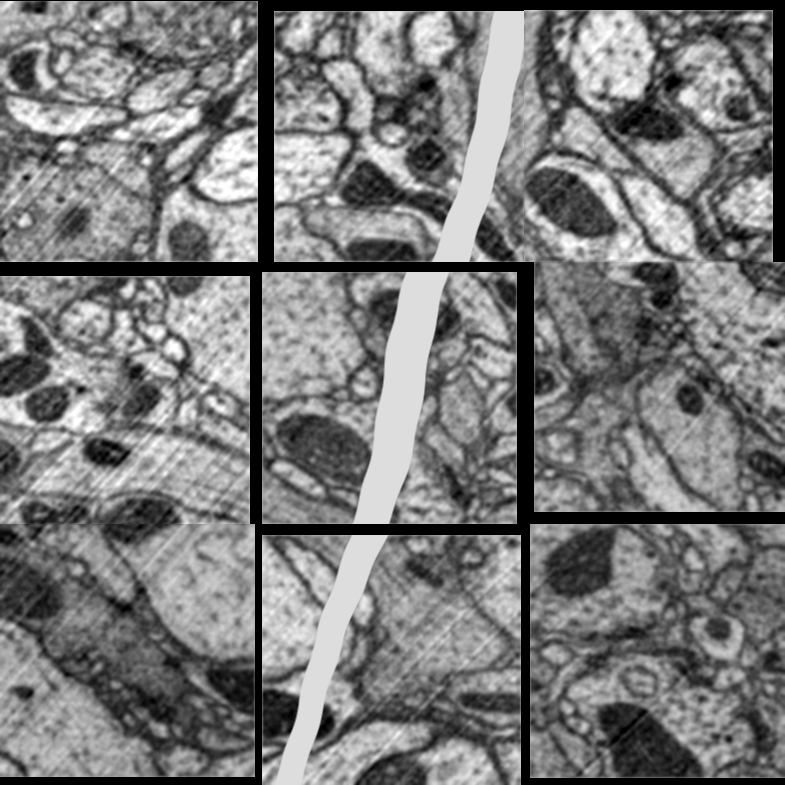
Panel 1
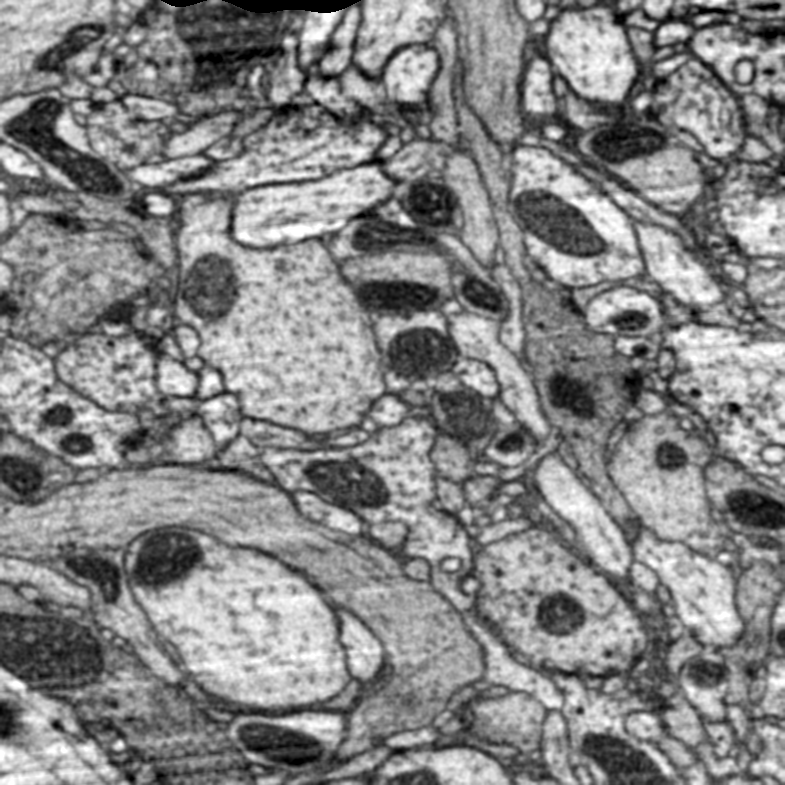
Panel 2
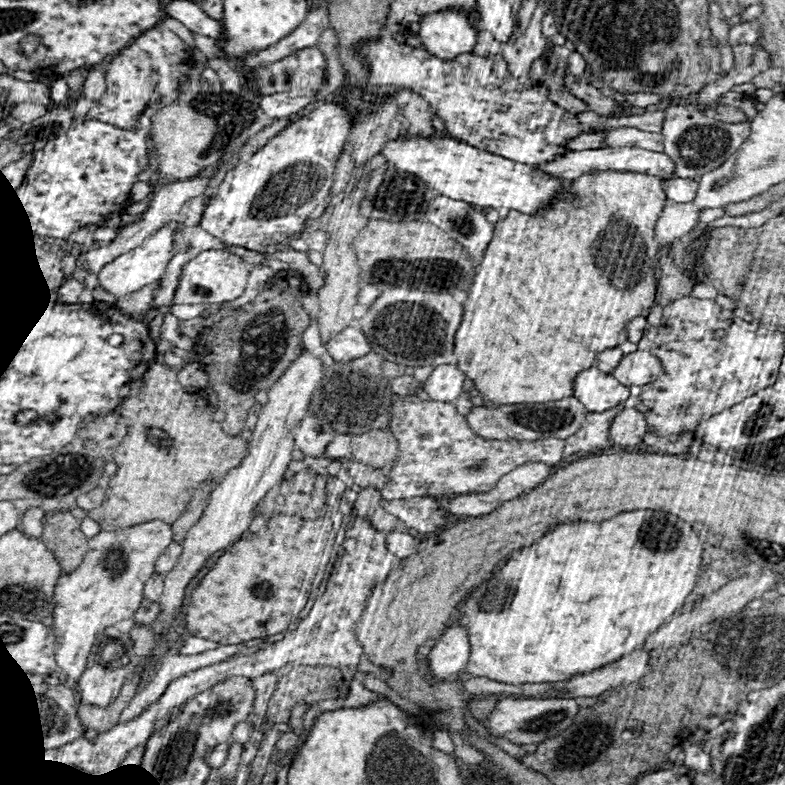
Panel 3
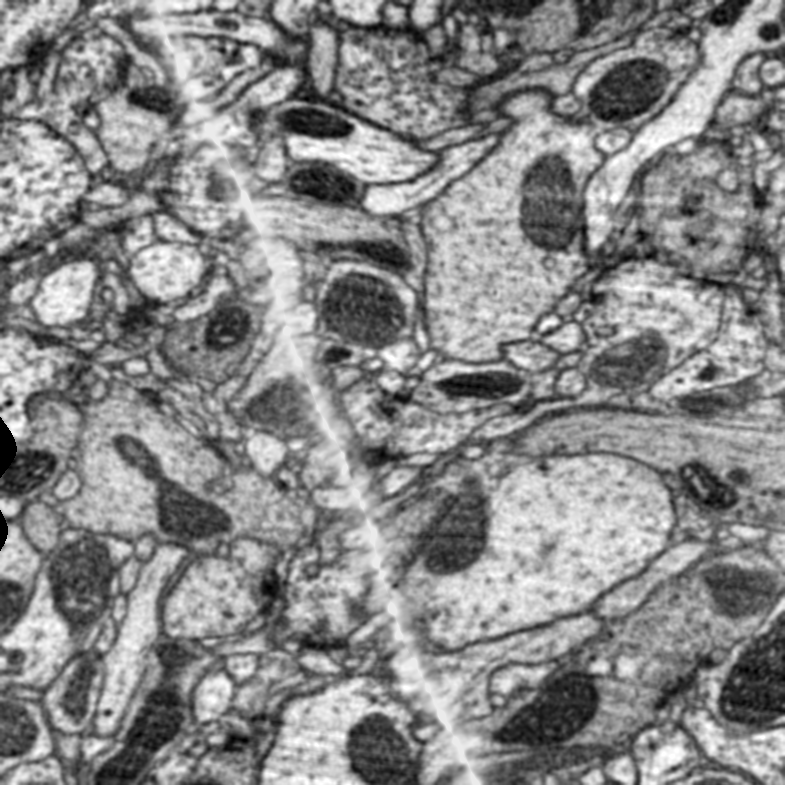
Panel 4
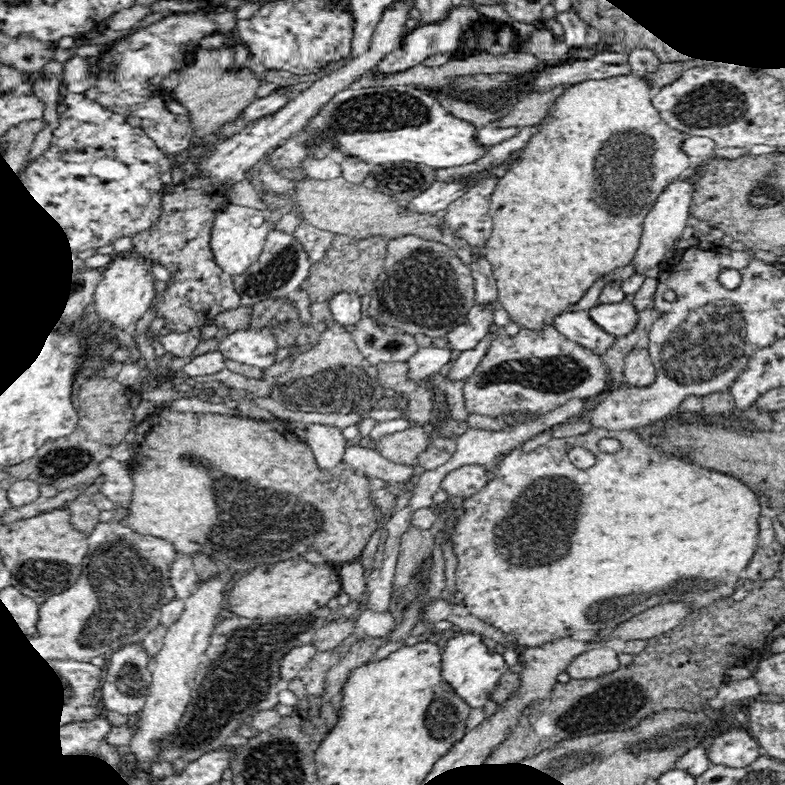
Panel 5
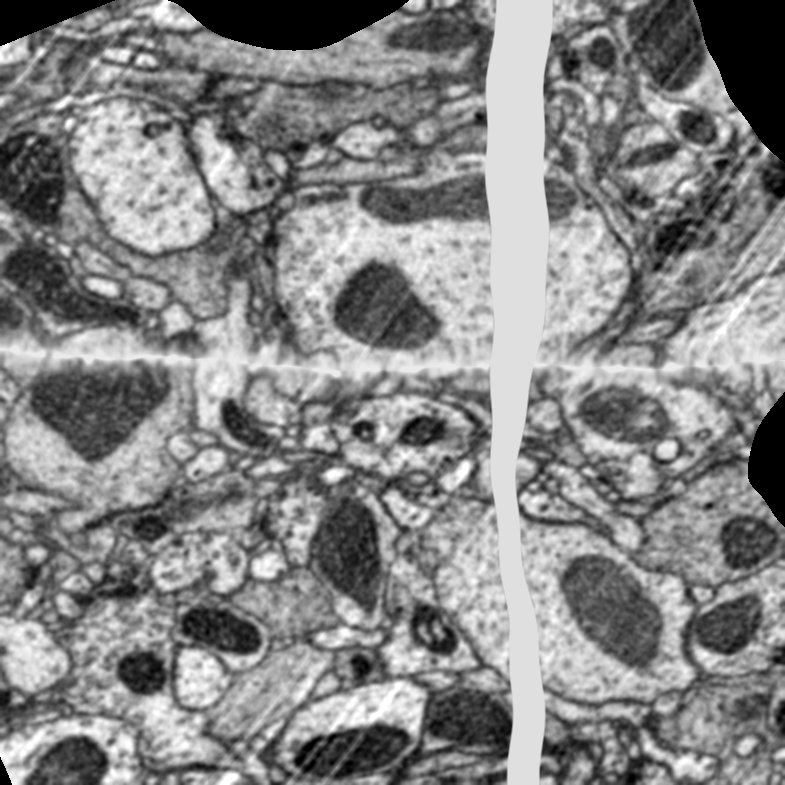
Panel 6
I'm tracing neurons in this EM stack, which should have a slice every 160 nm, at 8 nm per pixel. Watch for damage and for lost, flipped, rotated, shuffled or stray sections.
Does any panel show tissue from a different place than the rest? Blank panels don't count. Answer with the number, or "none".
none

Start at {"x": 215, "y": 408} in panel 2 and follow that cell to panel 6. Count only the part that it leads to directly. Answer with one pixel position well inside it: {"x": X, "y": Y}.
{"x": 459, "y": 473}

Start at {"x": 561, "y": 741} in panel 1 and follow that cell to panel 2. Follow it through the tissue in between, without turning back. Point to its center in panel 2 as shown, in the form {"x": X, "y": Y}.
{"x": 555, "y": 751}

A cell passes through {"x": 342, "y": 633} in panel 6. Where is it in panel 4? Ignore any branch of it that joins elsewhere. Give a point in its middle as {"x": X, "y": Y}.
{"x": 381, "y": 201}

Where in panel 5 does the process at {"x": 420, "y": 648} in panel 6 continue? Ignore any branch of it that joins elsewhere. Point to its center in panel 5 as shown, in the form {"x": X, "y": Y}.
{"x": 468, "y": 216}

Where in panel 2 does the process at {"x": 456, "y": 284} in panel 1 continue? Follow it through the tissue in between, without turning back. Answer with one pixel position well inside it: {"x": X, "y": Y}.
{"x": 476, "y": 337}

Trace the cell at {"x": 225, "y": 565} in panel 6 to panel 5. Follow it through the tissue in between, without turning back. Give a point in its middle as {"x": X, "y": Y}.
{"x": 258, "y": 348}

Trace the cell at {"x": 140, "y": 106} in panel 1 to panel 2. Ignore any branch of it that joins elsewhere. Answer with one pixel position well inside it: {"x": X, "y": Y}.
{"x": 198, "y": 136}

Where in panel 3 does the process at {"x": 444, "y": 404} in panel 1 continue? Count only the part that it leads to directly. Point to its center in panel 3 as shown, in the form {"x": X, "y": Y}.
{"x": 376, "y": 448}

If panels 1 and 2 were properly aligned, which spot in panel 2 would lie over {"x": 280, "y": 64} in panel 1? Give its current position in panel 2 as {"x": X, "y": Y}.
{"x": 274, "y": 106}

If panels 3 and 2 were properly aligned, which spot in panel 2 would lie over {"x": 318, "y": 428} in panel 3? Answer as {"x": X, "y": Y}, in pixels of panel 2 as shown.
{"x": 510, "y": 453}

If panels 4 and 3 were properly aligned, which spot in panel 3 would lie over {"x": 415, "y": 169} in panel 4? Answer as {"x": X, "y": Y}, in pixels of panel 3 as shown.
{"x": 487, "y": 187}

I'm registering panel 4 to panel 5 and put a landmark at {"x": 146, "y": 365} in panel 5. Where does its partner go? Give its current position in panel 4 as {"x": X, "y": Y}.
{"x": 79, "y": 376}

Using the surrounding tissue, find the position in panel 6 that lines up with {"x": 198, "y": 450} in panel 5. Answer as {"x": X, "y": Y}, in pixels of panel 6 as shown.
{"x": 83, "y": 502}

